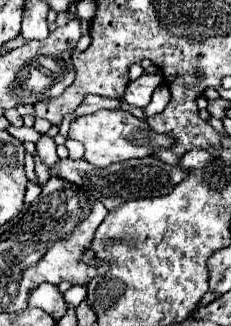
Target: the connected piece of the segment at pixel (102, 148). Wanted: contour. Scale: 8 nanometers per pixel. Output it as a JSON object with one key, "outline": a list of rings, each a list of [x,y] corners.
{"outline":[[[102,110],[102,112],[90,114],[90,116],[82,116],[82,118],[72,120],[70,138],[84,144],[84,148],[86,148],[84,158],[98,168],[108,168],[116,162],[126,162],[132,158],[144,158],[144,156],[150,156],[160,146],[172,144],[172,138],[162,136],[162,134],[152,134],[146,128],[144,120],[140,120],[134,114],[124,112],[124,110],[114,110],[114,112]]]}

